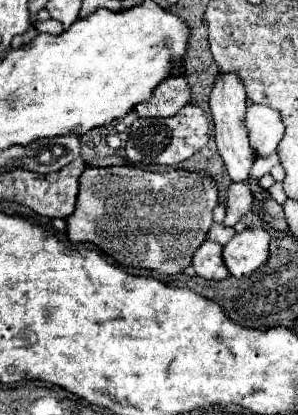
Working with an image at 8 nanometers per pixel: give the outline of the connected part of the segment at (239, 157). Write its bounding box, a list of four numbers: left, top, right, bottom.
[210,73,268,201]

